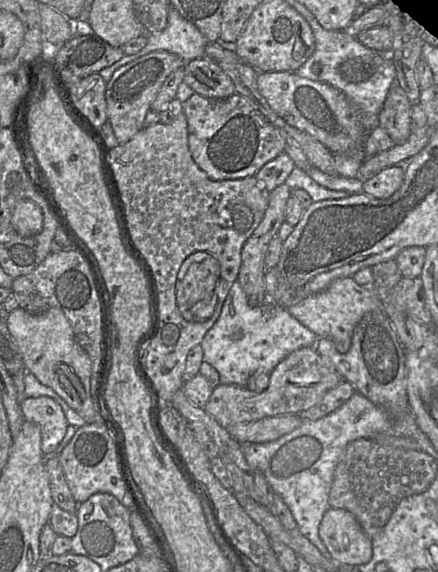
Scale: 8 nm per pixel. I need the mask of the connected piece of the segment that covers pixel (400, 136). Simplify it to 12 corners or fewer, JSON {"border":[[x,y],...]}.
{"border":[[394,84],[379,114],[395,145],[409,135],[412,104]]}

